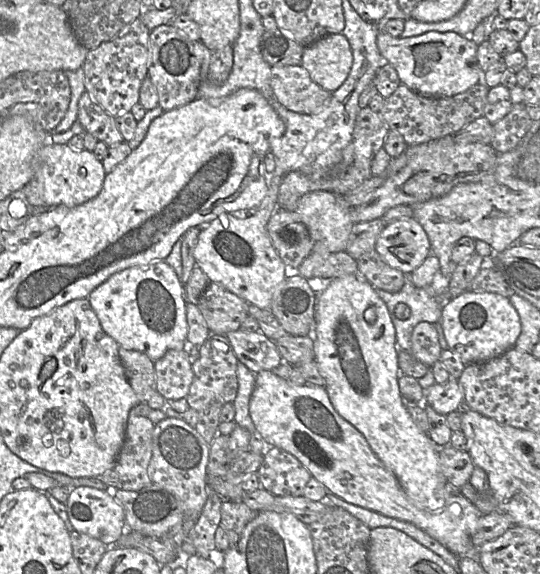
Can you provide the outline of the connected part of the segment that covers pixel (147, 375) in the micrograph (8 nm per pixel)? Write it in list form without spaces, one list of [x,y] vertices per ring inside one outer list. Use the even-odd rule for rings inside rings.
[[[119,347],[119,357],[126,377],[140,403],[145,401],[148,391],[156,390],[154,362],[140,351]]]

